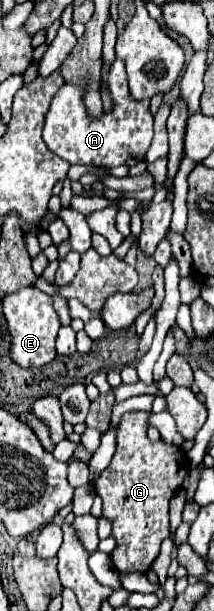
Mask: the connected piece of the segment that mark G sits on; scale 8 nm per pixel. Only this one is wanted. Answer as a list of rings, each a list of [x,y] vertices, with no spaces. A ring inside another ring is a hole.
[[[132,411],[120,417],[116,453],[110,465],[92,483],[96,495],[102,497],[102,517],[114,525],[112,535],[116,537],[116,549],[110,557],[120,573],[144,573],[154,563],[160,543],[170,537],[168,501],[180,489],[188,473],[188,459],[180,447],[162,441],[152,443],[146,437],[148,417],[148,411]]]

